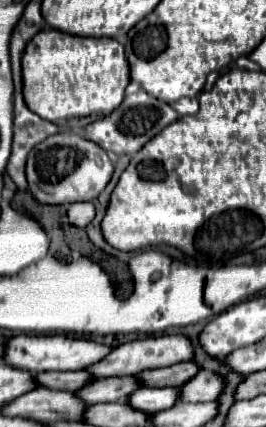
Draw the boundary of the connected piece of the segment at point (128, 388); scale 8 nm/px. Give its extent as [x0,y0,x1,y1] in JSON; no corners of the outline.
[77,377,143,405]

